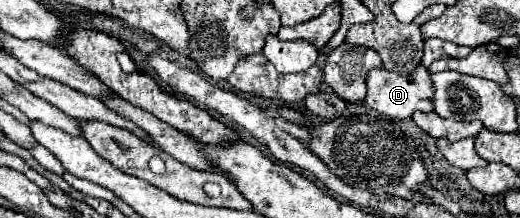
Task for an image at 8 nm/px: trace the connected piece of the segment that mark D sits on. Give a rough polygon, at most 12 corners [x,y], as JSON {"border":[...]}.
{"border":[[372,68],[362,106],[390,118],[432,112],[434,84],[410,74]]}

